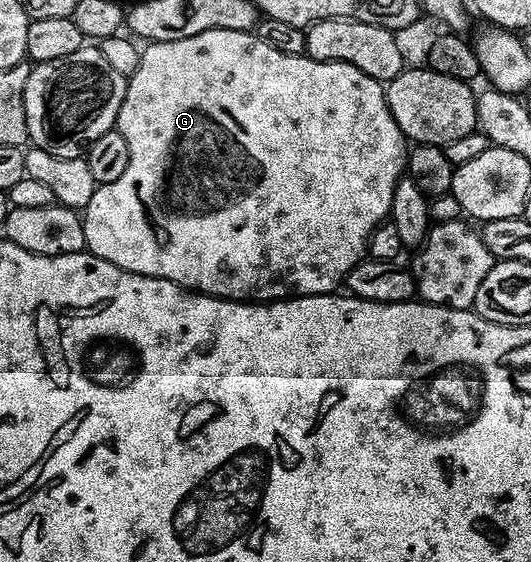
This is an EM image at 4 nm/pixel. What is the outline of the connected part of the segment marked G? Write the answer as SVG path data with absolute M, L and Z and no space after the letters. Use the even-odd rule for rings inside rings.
M213 29L212 31L204 31L200 35L192 35L188 39L155 41L147 44L145 48L141 50L142 58L136 67L136 71L126 82L124 103L118 112L116 128L118 132L124 135L124 143L128 143L128 167L124 170L124 175L120 175L120 179L116 179L116 183L104 183L97 186L92 199L86 204L85 210L81 214L86 249L96 254L100 259L104 259L124 271L168 279L184 289L204 293L207 297L221 297L224 301L269 303L291 297L315 297L321 293L334 293L337 290L337 285L341 286L345 282L347 275L352 271L352 267L359 265L367 256L370 237L374 234L375 229L389 218L396 183L404 176L406 168L408 139L400 131L396 119L392 119L392 111L386 102L386 90L383 82L372 79L372 75L364 75L364 71L360 71L360 67L352 67L348 63L317 61L305 55L301 57L284 55L284 51L276 51L276 47L268 47L268 43L264 43L264 39L260 39L257 32L254 31L245 33L244 31Z

